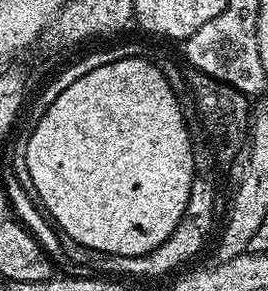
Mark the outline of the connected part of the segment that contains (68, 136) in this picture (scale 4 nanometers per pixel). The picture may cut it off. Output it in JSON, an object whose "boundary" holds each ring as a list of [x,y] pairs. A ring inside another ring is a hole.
{"boundary":[[[133,54],[128,58],[122,58],[113,64],[99,66],[98,70],[90,70],[90,74],[82,74],[78,82],[66,86],[62,94],[51,102],[40,119],[32,125],[32,133],[28,136],[28,145],[24,148],[23,171],[30,174],[30,182],[34,182],[36,191],[35,199],[44,203],[46,211],[52,215],[52,220],[65,233],[67,239],[74,242],[82,242],[82,246],[102,250],[106,254],[126,254],[127,256],[144,256],[150,250],[162,246],[170,234],[174,234],[174,226],[182,218],[186,210],[186,202],[190,198],[193,180],[197,179],[196,163],[192,152],[192,139],[188,133],[188,124],[184,120],[184,111],[180,109],[180,103],[176,97],[176,88],[173,81],[156,64],[143,60],[139,54]]]}

